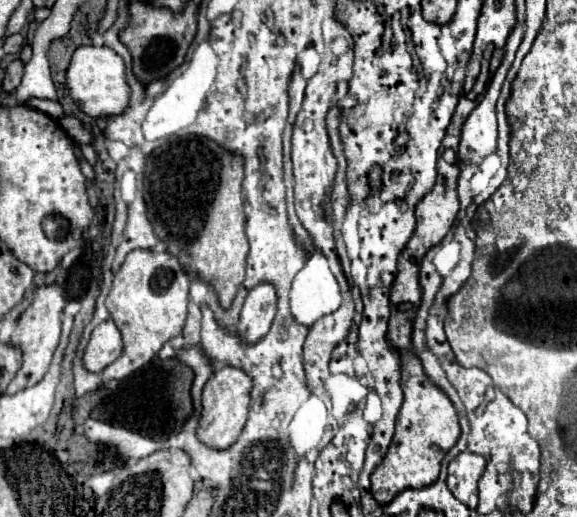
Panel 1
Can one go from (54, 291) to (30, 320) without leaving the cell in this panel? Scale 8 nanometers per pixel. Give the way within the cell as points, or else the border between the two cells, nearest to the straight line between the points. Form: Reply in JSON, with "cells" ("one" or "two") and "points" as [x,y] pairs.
{"cells":"one","points":[[43,305],[35,324]]}

